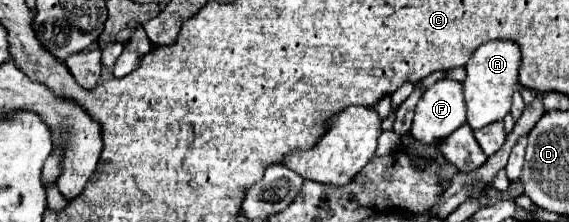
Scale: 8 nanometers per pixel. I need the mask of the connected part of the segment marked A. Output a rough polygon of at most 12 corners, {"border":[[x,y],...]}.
{"border":[[478,46],[462,80],[472,130],[502,120],[518,90],[520,48]]}

